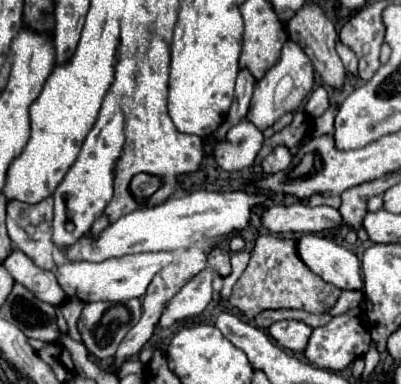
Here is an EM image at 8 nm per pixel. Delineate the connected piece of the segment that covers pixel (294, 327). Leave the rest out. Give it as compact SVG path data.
M277 321L269 327L269 335L285 349L291 349L295 353L305 351L305 345L311 335L311 327L301 321Z

